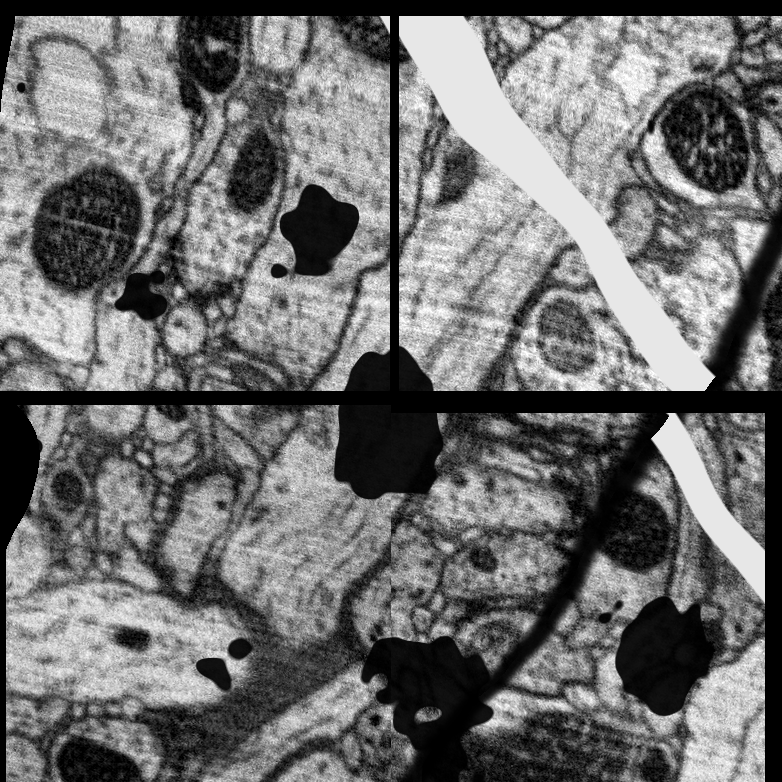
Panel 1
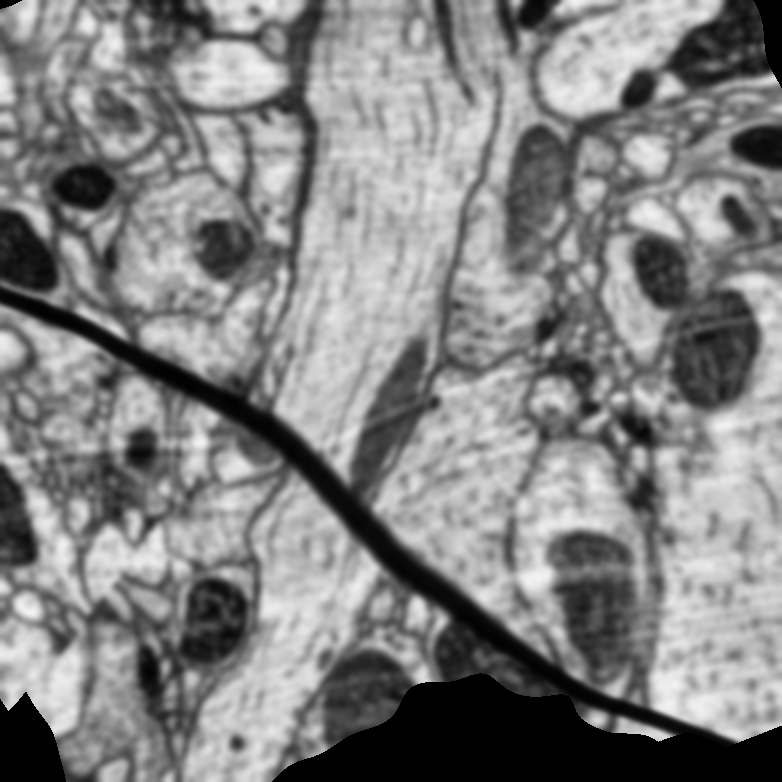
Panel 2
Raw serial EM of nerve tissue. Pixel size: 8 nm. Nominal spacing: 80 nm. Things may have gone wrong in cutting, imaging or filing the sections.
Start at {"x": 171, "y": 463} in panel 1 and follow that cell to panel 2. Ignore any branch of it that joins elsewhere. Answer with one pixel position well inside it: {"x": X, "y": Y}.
{"x": 595, "y": 155}

